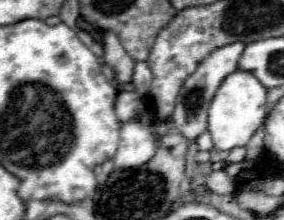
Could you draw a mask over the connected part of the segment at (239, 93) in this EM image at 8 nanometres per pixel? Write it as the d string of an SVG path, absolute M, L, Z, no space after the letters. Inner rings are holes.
M237 69L235 73L227 75L221 81L209 105L209 133L213 139L213 149L229 151L233 147L247 145L251 135L265 121L265 99L267 99L267 89L259 83L259 79L253 73Z

